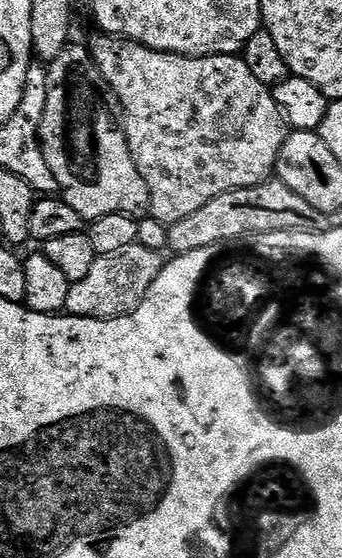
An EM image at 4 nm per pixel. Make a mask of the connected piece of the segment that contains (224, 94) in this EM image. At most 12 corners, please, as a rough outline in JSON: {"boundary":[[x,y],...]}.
{"boundary":[[89,41],[165,226],[275,173],[242,56]]}

